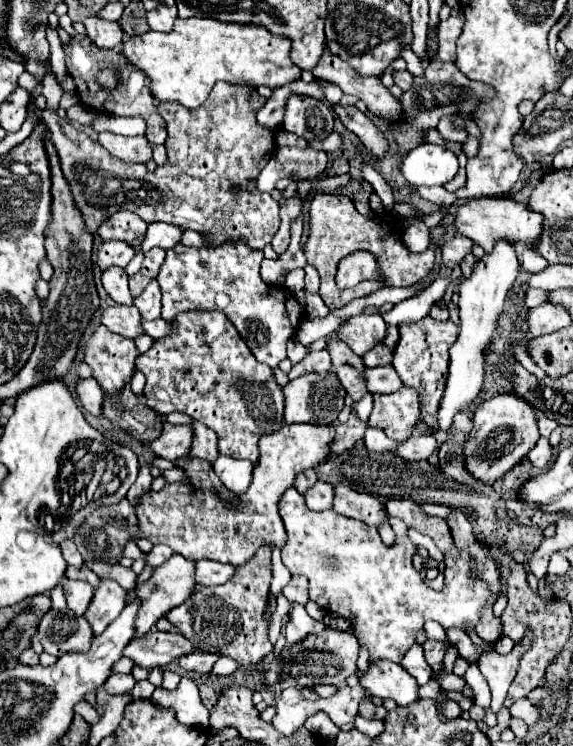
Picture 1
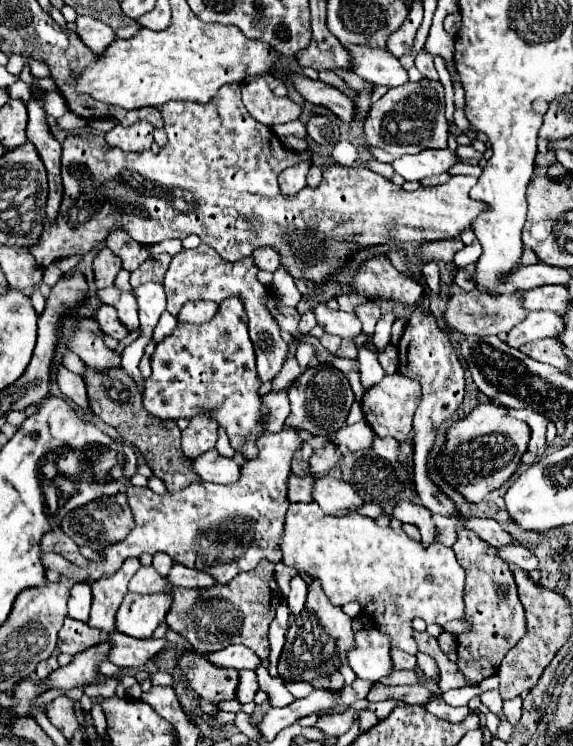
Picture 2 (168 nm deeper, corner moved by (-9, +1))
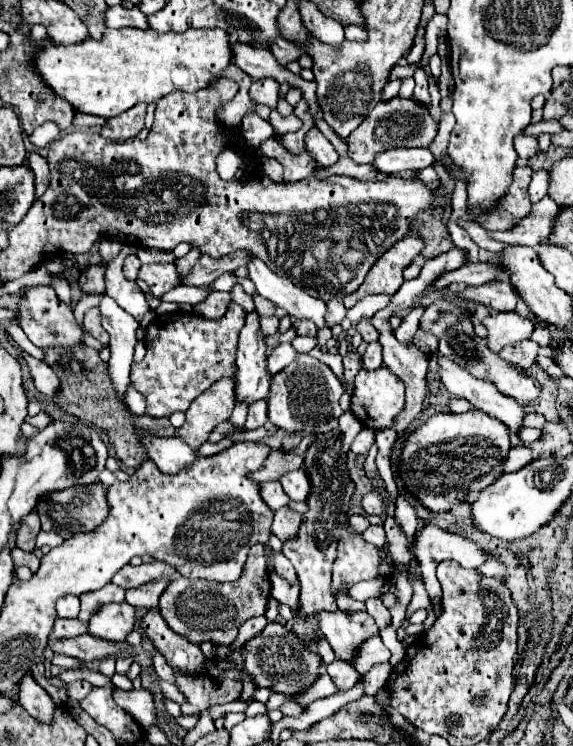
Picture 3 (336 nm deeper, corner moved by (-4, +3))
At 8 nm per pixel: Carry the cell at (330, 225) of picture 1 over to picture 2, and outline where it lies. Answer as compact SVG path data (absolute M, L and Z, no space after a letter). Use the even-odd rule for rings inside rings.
M385 258L369 260L363 268L359 268L353 288L367 298L397 300L403 304L415 304L423 294L423 288L417 282L397 272Z

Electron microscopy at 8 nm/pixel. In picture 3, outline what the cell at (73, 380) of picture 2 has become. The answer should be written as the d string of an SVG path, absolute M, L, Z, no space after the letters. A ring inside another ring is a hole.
M24 354L28 366L30 366L30 374L36 382L36 388L44 394L44 396L50 396L54 398L58 392L60 392L60 378L54 374L52 366L44 364L44 360L38 360L38 358L32 358L28 354Z

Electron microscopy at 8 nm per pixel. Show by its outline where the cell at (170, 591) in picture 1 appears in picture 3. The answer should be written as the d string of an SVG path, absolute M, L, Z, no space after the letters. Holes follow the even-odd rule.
M128 602L104 604L90 620L90 634L112 642L124 642L136 626L136 608Z

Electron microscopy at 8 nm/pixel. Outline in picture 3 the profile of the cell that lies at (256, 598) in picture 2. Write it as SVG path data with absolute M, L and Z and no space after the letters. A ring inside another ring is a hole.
M254 544L248 552L240 580L226 584L206 584L204 580L188 580L176 576L160 596L160 614L166 624L192 644L212 642L228 646L236 640L238 626L252 616L266 612L270 598L270 576L264 560L264 544Z

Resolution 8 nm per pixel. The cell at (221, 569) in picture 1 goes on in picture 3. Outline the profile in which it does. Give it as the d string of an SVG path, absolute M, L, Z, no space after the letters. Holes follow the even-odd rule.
M154 560L150 564L140 564L140 566L132 566L132 564L126 564L124 568L120 568L112 582L122 586L122 588L136 588L140 584L146 584L146 582L152 582L152 580L158 580L158 578L170 578L174 580L178 574L176 574L176 568L168 562L162 562L162 560Z

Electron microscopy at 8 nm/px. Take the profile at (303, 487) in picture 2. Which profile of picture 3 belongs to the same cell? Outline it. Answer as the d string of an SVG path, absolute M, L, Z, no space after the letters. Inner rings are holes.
M264 482L260 486L260 494L264 496L266 504L272 510L278 510L278 508L282 508L282 506L286 506L290 502L290 498L284 494L284 488L278 482Z

